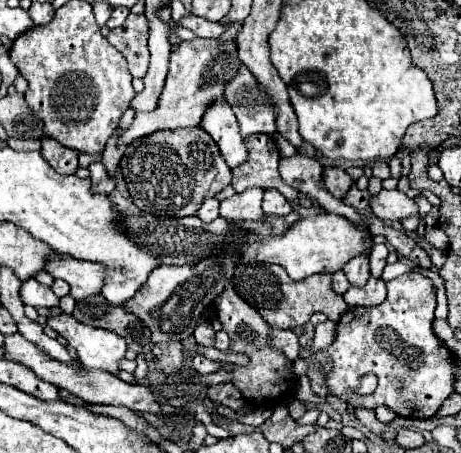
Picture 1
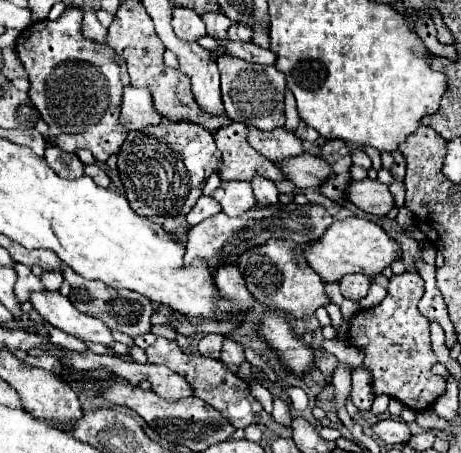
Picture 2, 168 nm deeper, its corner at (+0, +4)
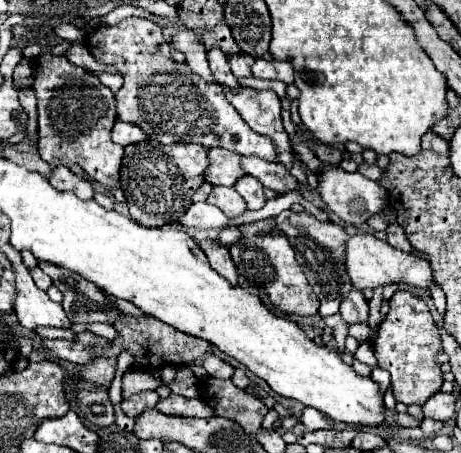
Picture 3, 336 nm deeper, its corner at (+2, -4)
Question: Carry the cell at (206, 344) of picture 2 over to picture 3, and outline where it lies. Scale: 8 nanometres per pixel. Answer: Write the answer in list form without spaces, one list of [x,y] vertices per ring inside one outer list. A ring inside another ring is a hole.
[[[207,354],[207,356],[205,356],[205,360],[203,360],[203,368],[205,368],[207,374],[213,376],[213,378],[229,380],[229,378],[233,376],[233,368],[231,368],[227,362],[223,362],[221,358],[213,356],[213,354]]]

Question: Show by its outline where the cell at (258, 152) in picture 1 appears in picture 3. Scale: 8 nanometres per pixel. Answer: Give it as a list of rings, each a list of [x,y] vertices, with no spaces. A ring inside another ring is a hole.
[[[211,148],[209,150],[209,168],[205,170],[205,180],[209,184],[219,186],[233,186],[245,172],[239,164],[239,154],[227,152],[225,148]]]

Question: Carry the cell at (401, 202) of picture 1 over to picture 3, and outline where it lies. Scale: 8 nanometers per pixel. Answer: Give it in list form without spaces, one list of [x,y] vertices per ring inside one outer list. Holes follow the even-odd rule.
[[[341,166],[321,168],[321,172],[317,172],[317,180],[317,192],[321,194],[323,202],[331,208],[333,214],[337,214],[347,224],[363,224],[369,216],[377,214],[387,202],[387,192],[375,180],[369,180],[359,172],[349,174],[341,170]]]

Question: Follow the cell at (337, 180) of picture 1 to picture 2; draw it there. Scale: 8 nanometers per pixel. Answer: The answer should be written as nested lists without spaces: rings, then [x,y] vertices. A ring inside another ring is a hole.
[[[301,154],[279,166],[283,174],[299,188],[319,188],[327,178],[331,178],[331,164],[313,154]]]

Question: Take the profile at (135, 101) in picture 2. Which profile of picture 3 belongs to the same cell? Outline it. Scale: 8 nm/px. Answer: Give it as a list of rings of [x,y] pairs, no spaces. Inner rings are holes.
[[[115,122],[113,126],[113,132],[111,132],[111,138],[115,144],[121,144],[121,146],[129,146],[129,144],[137,144],[137,142],[143,142],[147,136],[145,132],[135,126],[135,124],[125,124],[125,122]]]

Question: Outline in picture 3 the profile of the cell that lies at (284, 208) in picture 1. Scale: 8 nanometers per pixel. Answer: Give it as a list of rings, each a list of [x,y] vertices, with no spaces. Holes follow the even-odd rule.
[[[243,176],[241,180],[237,180],[237,184],[233,186],[241,198],[247,202],[249,210],[259,210],[265,204],[265,196],[263,196],[263,184],[253,178],[253,176]]]

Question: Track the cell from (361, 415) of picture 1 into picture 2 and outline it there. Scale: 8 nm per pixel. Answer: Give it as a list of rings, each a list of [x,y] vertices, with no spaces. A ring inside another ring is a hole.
[[[359,366],[357,370],[353,370],[353,390],[351,390],[351,400],[355,404],[357,410],[365,412],[365,410],[371,410],[371,404],[373,404],[373,390],[371,390],[371,374]]]

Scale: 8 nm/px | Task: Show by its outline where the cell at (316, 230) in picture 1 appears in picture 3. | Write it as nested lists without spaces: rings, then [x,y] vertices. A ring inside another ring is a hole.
[[[357,234],[347,242],[347,272],[349,278],[353,280],[355,290],[365,290],[365,288],[375,290],[385,284],[409,284],[409,286],[429,290],[429,286],[435,282],[433,270],[427,260],[415,254],[401,252],[391,244],[387,244],[385,240],[375,238],[373,234],[365,234],[365,236]]]

